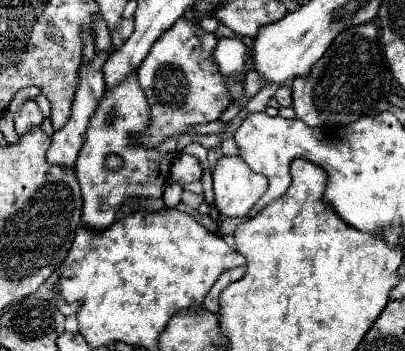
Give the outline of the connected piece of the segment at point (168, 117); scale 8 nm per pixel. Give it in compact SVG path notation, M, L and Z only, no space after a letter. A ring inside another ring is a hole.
M185 17L177 19L175 25L155 41L137 69L139 83L151 107L151 119L147 131L133 139L133 143L159 147L169 137L185 135L191 127L217 121L221 117L221 113L231 105L233 95L225 91L225 79L221 79L217 63L213 63L213 47L217 47L215 33L203 31Z

